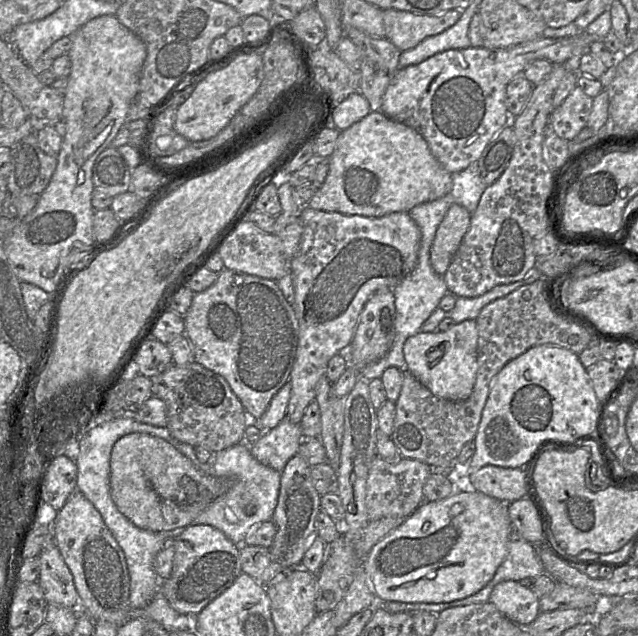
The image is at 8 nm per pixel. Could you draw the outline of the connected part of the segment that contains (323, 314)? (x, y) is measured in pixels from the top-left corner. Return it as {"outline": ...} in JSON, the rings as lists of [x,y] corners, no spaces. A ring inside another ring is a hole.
{"outline":[[[304,206],[299,217],[303,233],[299,250],[290,261],[295,290],[293,308],[299,323],[299,341],[290,374],[292,390],[287,408],[287,417],[295,424],[300,424],[305,409],[315,399],[317,383],[326,374],[329,361],[339,353],[346,353],[368,299],[380,288],[390,288],[393,291],[414,271],[421,242],[421,231],[408,212],[366,217]]]}

